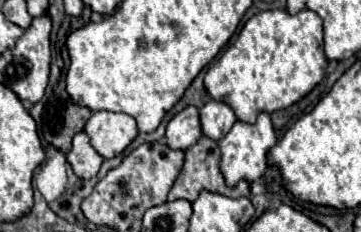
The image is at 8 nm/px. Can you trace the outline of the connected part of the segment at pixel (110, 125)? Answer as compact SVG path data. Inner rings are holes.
M95 111L85 125L85 133L89 135L97 153L105 159L111 159L129 147L139 131L133 117L125 113Z

